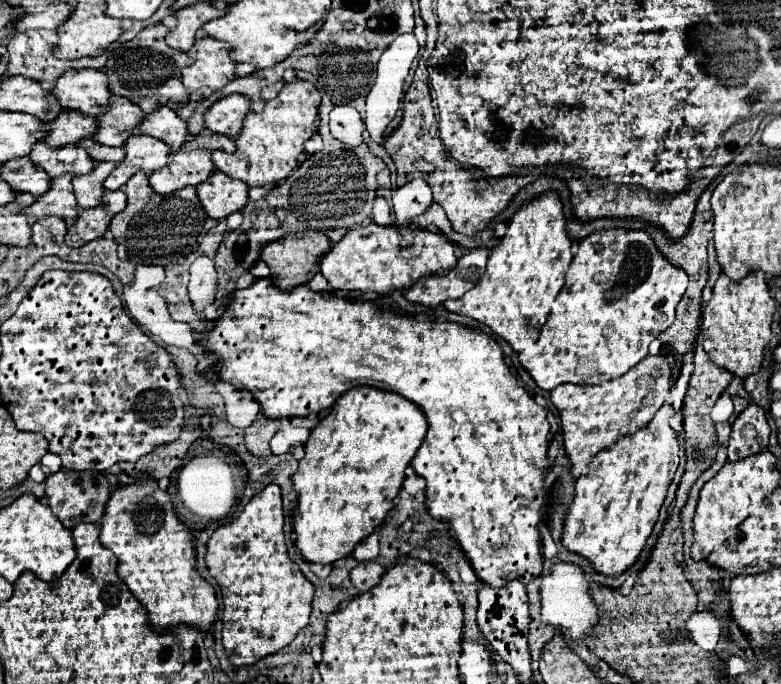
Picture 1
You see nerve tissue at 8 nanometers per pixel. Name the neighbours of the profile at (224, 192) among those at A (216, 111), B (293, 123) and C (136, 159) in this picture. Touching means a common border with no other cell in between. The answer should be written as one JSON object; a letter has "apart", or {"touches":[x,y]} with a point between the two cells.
{"A":"apart","B":{"touches":[232,177]},"C":"apart"}

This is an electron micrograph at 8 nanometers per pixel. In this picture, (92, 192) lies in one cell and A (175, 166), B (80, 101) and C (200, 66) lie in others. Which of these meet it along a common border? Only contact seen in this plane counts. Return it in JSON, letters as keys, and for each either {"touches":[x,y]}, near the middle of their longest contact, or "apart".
{"A":"apart","B":"apart","C":"apart"}

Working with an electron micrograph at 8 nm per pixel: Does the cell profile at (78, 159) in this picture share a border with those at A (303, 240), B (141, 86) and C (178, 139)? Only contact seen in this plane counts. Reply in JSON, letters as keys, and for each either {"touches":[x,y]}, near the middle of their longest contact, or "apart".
{"A":"apart","B":"apart","C":"apart"}

